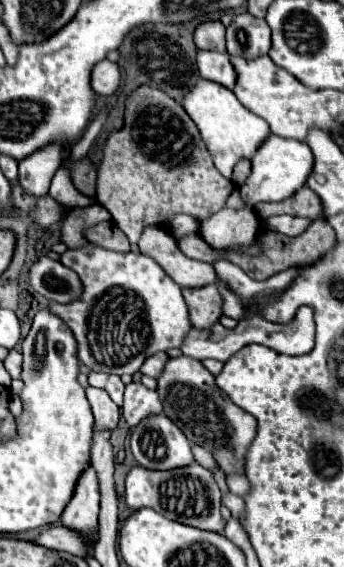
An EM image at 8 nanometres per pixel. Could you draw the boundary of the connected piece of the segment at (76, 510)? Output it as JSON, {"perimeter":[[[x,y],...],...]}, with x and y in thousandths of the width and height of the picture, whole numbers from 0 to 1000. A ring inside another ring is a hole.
{"perimeter":[[[256,817],[221,848],[209,880],[186,894],[180,922],[203,933],[267,937],[285,929],[285,898],[291,898],[285,838],[267,817]]]}

